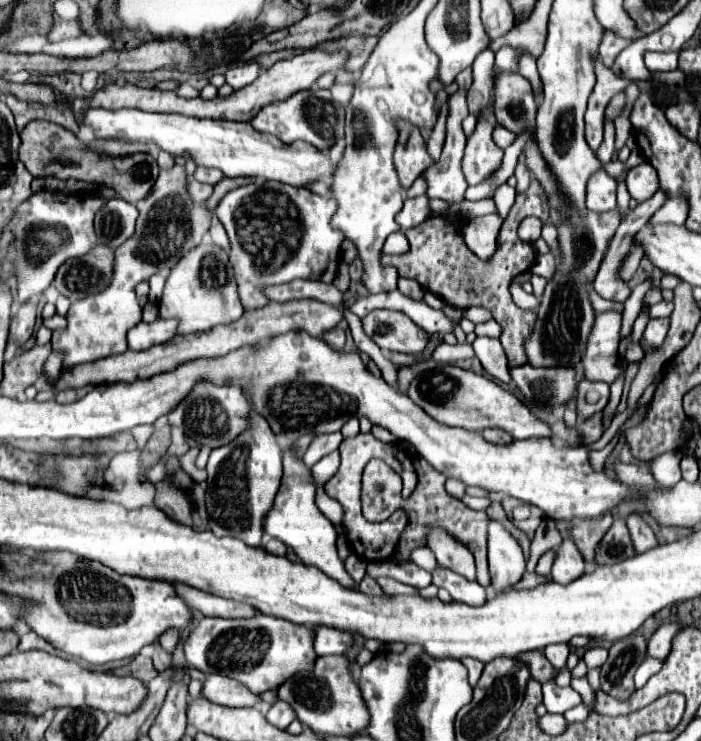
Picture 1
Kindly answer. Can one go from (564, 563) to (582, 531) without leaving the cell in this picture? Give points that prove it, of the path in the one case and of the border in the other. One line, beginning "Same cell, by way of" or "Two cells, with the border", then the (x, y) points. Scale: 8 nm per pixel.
Two cells, with the border (568, 535), (579, 549), (581, 556), (583, 556), (588, 566)

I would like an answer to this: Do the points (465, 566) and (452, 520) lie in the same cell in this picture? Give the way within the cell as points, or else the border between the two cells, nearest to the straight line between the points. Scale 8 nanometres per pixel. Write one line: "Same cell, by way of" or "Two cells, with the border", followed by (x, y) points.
Two cells, with the border (425, 546), (426, 533), (430, 527), (444, 528), (451, 536), (465, 544), (473, 553), (476, 564), (476, 580)

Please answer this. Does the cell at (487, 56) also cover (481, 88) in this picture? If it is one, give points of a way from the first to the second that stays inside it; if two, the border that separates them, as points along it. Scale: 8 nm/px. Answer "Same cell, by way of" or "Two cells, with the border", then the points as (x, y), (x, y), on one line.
Same cell, by way of (481, 72)

